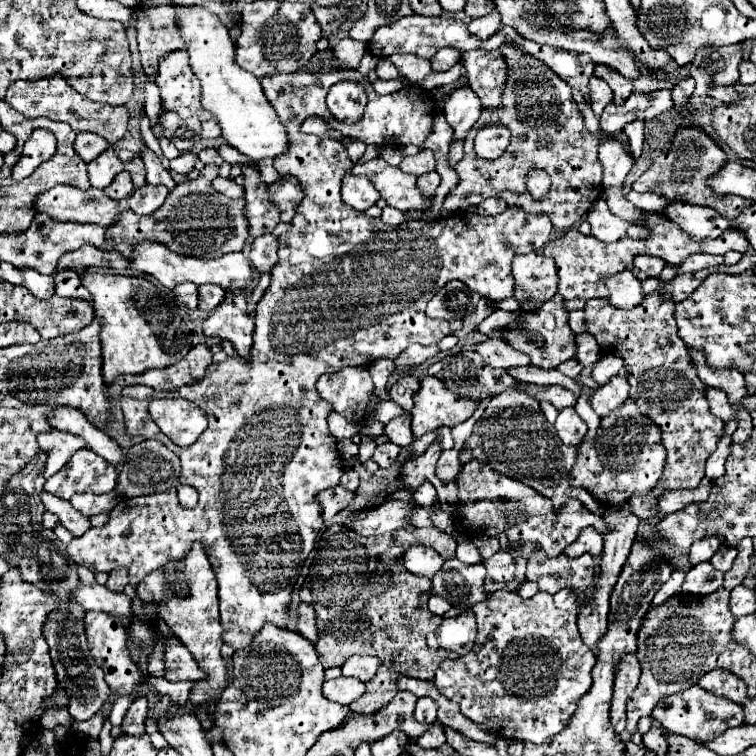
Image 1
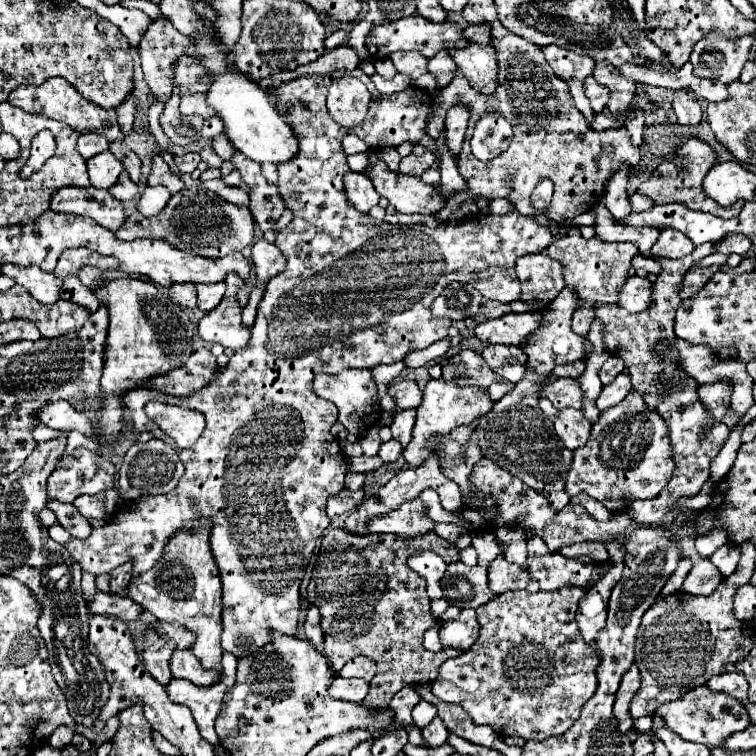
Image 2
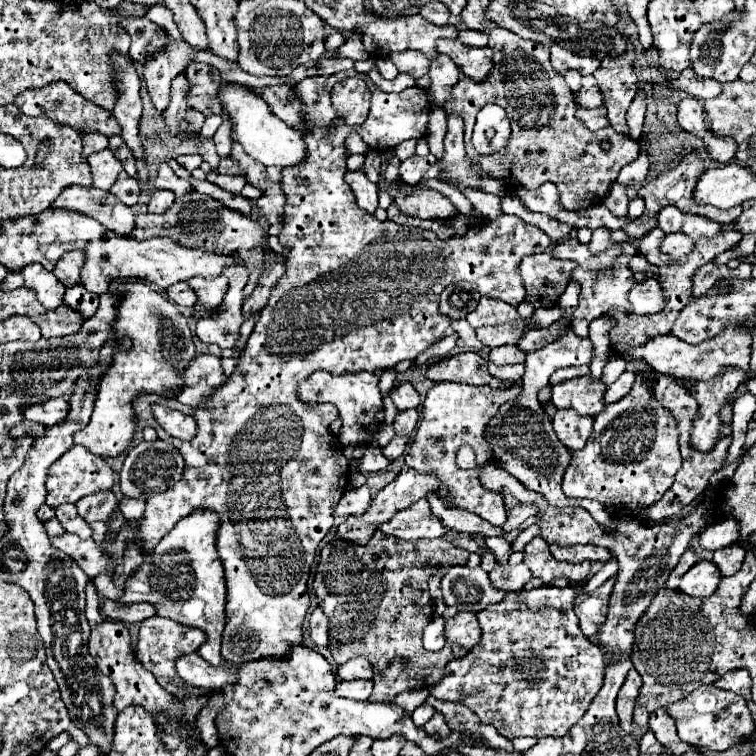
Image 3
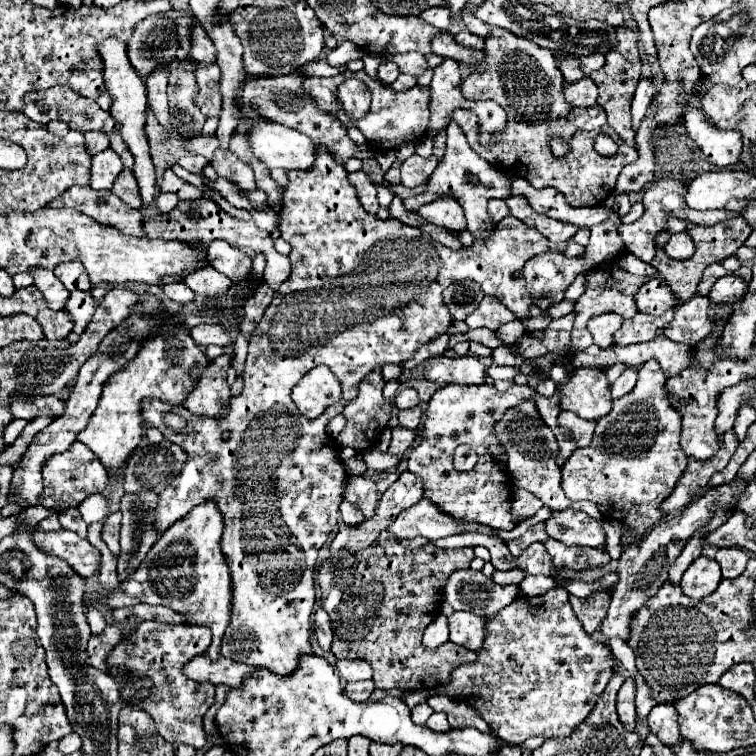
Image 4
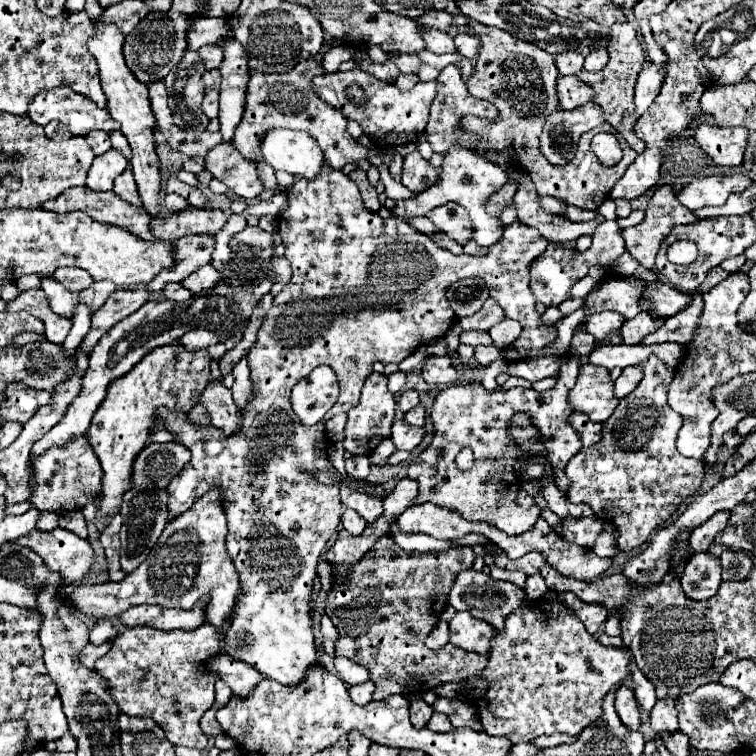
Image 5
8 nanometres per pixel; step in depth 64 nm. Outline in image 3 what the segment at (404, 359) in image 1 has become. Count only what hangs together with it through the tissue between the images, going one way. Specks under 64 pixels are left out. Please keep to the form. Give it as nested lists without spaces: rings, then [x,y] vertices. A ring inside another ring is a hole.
[[[452,334],[452,336],[448,336],[448,338],[444,338],[442,342],[438,342],[436,346],[430,346],[430,350],[424,350],[414,362],[416,364],[424,364],[424,362],[428,362],[428,360],[436,360],[436,358],[444,358],[454,346],[456,346],[456,340],[459,339],[458,334]]]

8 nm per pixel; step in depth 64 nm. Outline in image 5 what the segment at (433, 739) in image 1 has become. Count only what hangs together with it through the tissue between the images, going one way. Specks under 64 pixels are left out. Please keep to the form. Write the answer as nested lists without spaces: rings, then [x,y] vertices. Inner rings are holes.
[[[434,712],[432,718],[430,718],[430,722],[428,722],[428,728],[434,730],[434,732],[448,732],[448,730],[452,730],[452,724],[450,724],[450,720],[448,720],[446,714]]]

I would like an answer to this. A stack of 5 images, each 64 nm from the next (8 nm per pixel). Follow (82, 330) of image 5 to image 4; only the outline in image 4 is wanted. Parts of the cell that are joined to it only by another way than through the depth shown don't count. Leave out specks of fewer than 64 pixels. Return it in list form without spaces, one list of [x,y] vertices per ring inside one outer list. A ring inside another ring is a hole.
[[[74,290],[70,294],[70,300],[66,304],[66,310],[72,314],[74,318],[74,330],[68,334],[70,342],[78,342],[82,330],[86,330],[86,326],[90,324],[90,318],[96,310],[96,302],[94,298],[90,296],[90,292],[84,292],[84,290]]]

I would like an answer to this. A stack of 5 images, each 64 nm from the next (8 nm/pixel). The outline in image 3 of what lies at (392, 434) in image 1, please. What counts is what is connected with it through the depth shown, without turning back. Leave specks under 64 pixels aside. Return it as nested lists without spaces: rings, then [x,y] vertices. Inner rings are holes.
[[[404,410],[404,412],[398,412],[396,418],[394,418],[394,430],[396,434],[406,434],[410,436],[418,424],[418,410]]]

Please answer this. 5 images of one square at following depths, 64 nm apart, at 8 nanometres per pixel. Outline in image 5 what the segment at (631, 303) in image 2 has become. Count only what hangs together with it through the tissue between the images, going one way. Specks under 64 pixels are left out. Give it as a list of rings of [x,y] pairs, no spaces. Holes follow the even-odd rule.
[[[656,282],[656,284],[652,284],[652,286],[648,286],[644,290],[644,298],[652,304],[652,308],[660,316],[670,318],[670,316],[678,314],[680,310],[684,310],[690,304],[692,294],[686,294],[686,292],[680,292],[676,288],[670,288],[664,282]]]

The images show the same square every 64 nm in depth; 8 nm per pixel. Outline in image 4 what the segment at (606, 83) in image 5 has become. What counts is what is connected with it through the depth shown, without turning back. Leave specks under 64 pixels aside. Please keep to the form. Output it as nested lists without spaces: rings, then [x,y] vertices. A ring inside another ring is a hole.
[[[618,26],[616,28],[616,40],[618,40],[618,44],[606,54],[606,64],[600,70],[596,70],[594,74],[588,74],[588,76],[598,86],[598,104],[606,110],[608,124],[616,130],[616,134],[628,146],[638,148],[638,144],[634,140],[634,128],[632,128],[632,122],[630,122],[630,102],[634,98],[636,82],[640,80],[640,68],[642,68],[640,50],[638,50],[636,34],[628,26]]]

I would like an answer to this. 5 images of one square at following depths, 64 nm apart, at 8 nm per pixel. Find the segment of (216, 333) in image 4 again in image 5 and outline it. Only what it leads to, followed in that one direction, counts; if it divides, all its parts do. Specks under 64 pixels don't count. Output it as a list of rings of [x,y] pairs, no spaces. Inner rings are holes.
[[[192,328],[192,330],[188,330],[178,342],[180,342],[186,350],[194,352],[194,350],[200,350],[200,348],[208,348],[210,344],[218,344],[220,338],[218,338],[214,332],[206,330],[206,328]]]

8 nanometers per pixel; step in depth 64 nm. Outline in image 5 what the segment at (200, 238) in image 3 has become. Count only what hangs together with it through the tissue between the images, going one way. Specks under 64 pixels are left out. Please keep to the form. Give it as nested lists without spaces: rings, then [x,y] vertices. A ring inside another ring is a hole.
[[[186,208],[172,216],[152,220],[152,234],[164,242],[176,242],[188,234],[216,234],[226,224],[226,214],[208,208]],[[246,226],[242,232],[234,236],[234,240],[244,246],[266,249],[272,246],[272,232],[264,232],[258,226]],[[276,258],[276,260],[272,262],[272,267],[272,271],[275,272],[275,278],[270,294],[276,296],[276,294],[282,292],[282,288],[286,286],[286,282],[290,282],[292,270],[290,270],[290,264],[288,264],[286,258]]]

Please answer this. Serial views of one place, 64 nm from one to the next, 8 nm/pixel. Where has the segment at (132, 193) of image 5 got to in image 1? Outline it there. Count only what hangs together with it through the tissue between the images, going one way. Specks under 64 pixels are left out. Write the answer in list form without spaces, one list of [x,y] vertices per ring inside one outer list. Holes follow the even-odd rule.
[[[120,172],[116,176],[116,180],[104,190],[110,198],[114,200],[122,200],[122,198],[128,198],[132,192],[134,192],[134,184],[130,180],[130,174],[128,172]]]

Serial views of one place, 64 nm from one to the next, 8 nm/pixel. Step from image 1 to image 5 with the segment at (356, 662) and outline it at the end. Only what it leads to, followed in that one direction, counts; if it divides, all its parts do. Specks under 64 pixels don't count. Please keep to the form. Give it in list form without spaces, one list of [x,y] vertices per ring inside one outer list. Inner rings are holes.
[[[334,658],[334,666],[336,666],[340,678],[350,686],[356,686],[356,684],[362,684],[368,680],[368,670],[360,664],[350,662],[348,658]]]

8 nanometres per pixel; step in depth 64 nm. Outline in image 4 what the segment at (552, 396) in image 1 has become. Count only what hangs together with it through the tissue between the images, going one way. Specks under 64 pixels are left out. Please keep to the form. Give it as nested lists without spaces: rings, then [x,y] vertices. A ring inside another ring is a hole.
[[[576,368],[574,376],[562,386],[560,390],[560,406],[562,410],[572,410],[586,420],[598,420],[610,412],[612,396],[610,396],[610,382],[602,368]]]

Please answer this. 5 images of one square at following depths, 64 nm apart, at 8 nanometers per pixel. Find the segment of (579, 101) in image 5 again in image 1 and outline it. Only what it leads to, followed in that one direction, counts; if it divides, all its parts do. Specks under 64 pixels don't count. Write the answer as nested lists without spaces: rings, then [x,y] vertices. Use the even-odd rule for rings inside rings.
[[[592,76],[590,78],[590,104],[594,108],[594,114],[600,116],[604,106],[608,106],[610,102],[612,102],[612,90],[610,90],[610,86],[604,80]]]

